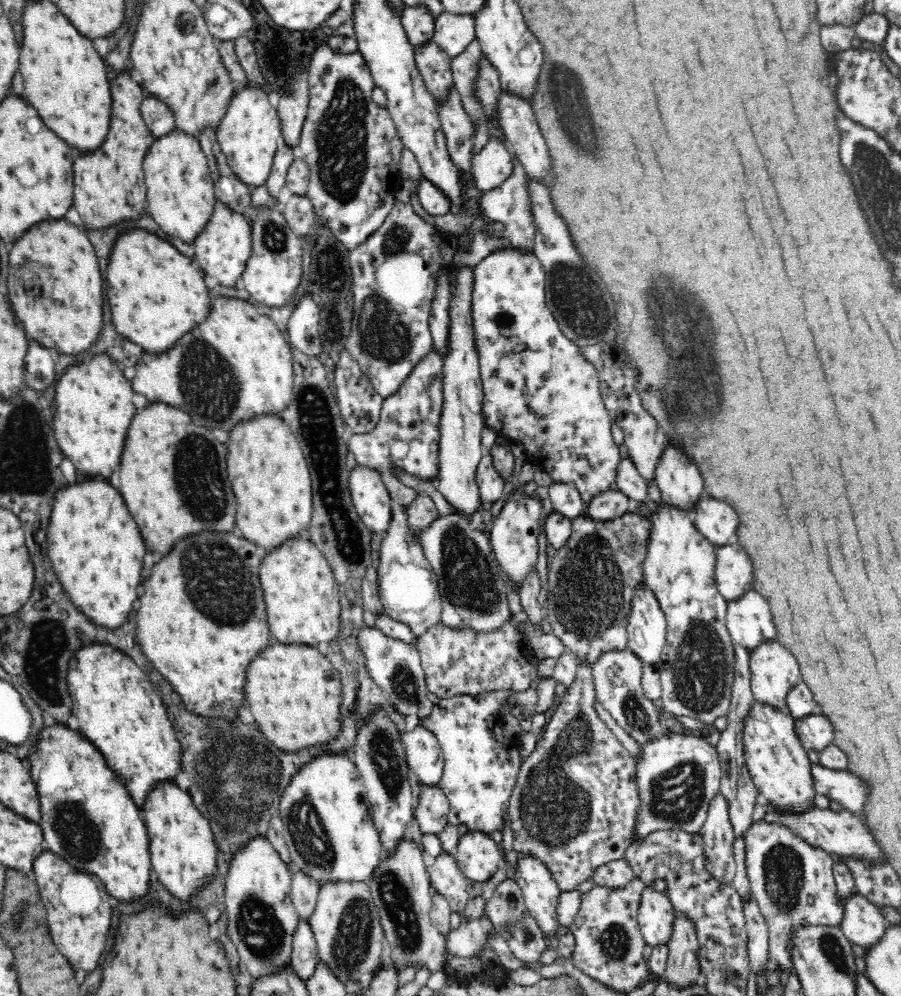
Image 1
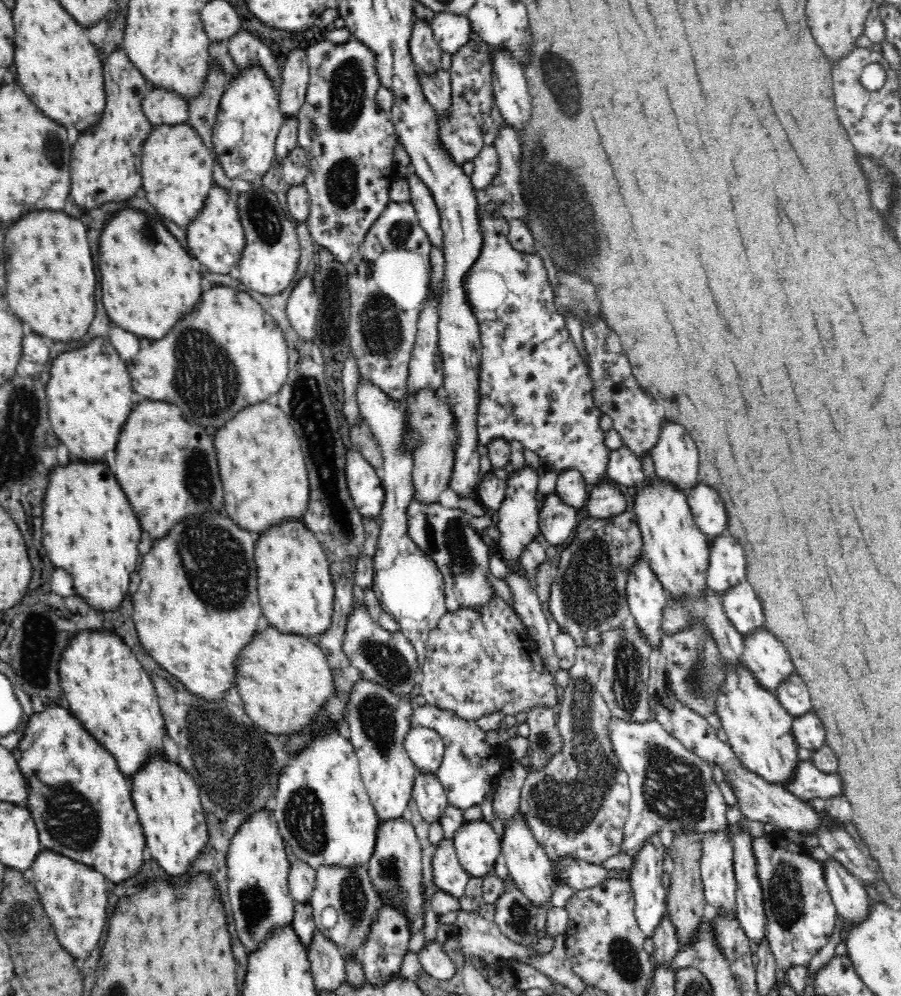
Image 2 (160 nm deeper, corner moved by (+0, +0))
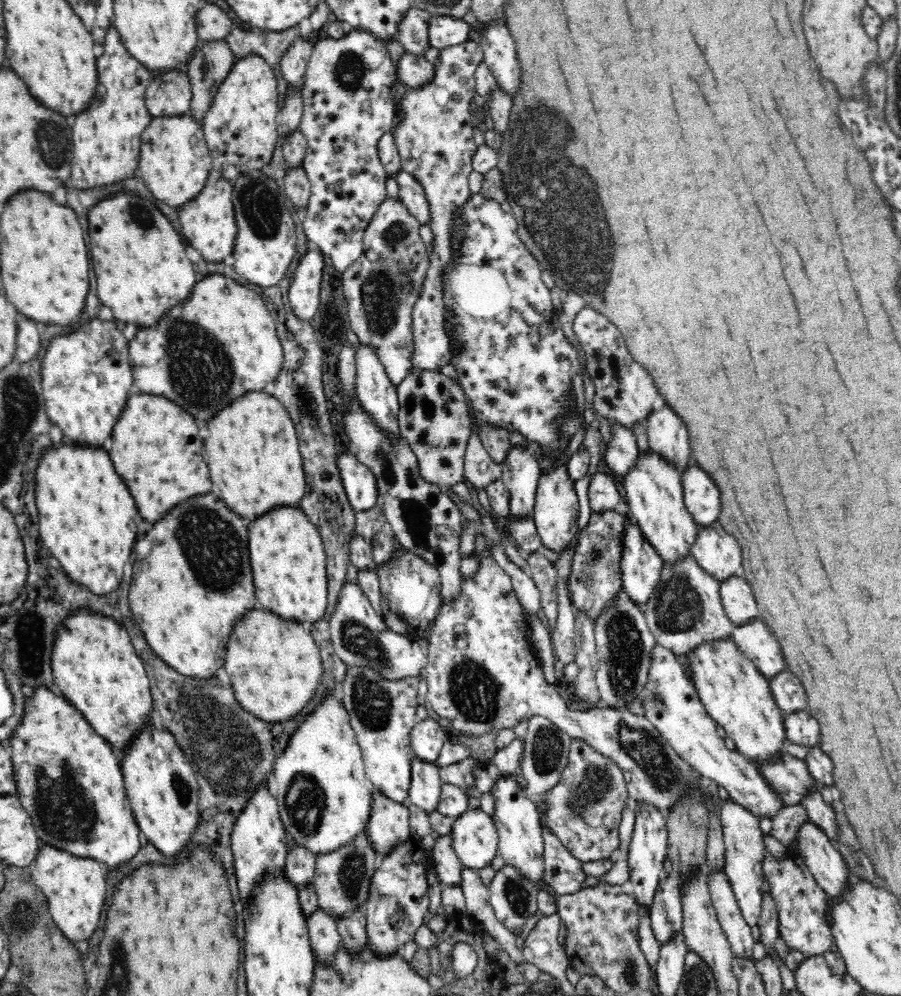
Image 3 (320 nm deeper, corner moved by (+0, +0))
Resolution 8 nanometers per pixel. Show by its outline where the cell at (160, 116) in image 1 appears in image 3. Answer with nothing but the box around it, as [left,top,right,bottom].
[145,72,192,117]

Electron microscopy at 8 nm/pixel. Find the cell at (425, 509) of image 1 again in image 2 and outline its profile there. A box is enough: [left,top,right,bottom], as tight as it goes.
[410,387,455,506]

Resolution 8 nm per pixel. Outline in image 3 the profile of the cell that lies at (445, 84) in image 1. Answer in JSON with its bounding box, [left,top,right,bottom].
[398,8,433,59]

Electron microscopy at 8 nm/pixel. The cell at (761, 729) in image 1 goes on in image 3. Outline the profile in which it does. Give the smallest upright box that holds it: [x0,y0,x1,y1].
[689,640,786,766]

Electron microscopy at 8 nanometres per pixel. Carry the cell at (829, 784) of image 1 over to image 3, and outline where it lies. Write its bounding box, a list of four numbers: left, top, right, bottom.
[760,752,825,807]

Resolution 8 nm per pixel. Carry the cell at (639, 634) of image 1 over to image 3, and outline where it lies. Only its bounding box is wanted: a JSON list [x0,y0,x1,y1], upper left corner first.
[621,522,664,609]

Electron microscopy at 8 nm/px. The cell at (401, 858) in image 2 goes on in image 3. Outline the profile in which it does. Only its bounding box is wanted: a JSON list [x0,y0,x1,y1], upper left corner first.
[367,794,412,858]

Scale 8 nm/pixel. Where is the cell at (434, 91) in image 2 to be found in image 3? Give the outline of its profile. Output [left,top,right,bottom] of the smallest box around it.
[398,53,435,88]

